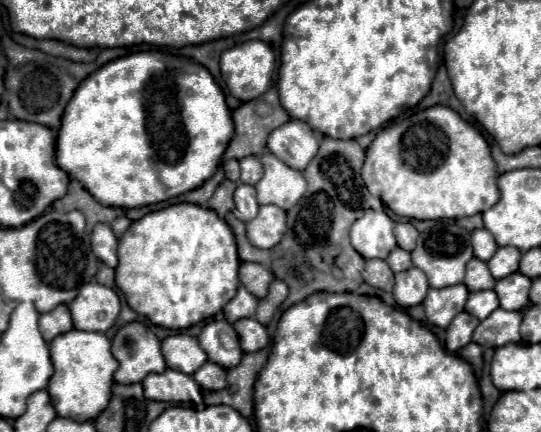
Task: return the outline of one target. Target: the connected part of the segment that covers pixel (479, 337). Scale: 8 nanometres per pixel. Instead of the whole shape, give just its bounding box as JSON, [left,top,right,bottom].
[472,307,522,347]

